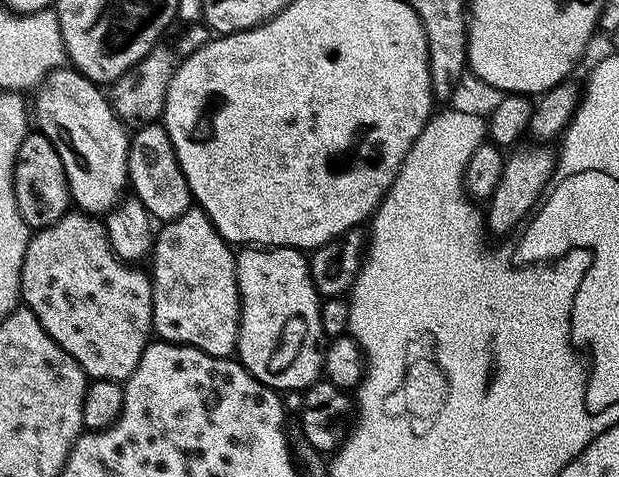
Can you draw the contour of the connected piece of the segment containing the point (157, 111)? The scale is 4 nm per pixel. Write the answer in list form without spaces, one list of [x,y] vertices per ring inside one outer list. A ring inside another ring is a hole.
[[[198,22],[198,24],[186,25],[177,36],[171,36],[157,42],[137,64],[130,66],[130,70],[126,70],[126,74],[112,81],[110,85],[112,109],[116,112],[116,117],[124,121],[125,125],[155,124],[163,117],[166,94],[170,90],[170,82],[174,74],[183,60],[189,60],[199,48],[208,44],[210,29],[204,22]]]

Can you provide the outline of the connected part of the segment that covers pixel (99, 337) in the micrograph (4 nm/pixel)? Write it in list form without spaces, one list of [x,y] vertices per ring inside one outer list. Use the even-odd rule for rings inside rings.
[[[79,210],[65,212],[60,220],[46,225],[45,228],[33,231],[29,238],[29,245],[26,246],[20,274],[19,295],[22,297],[23,307],[29,308],[35,314],[38,322],[42,322],[46,334],[50,334],[50,338],[54,338],[54,342],[58,346],[62,346],[62,350],[66,350],[66,354],[70,354],[70,358],[74,358],[74,362],[78,362],[78,366],[84,371],[85,377],[91,378],[93,381],[112,380],[123,382],[127,380],[128,375],[136,369],[136,364],[140,361],[140,355],[144,352],[144,347],[150,343],[150,337],[154,332],[152,327],[152,281],[147,271],[139,272],[136,268],[139,267],[118,259],[114,254],[114,250],[108,241],[108,233],[104,231],[103,223]]]

